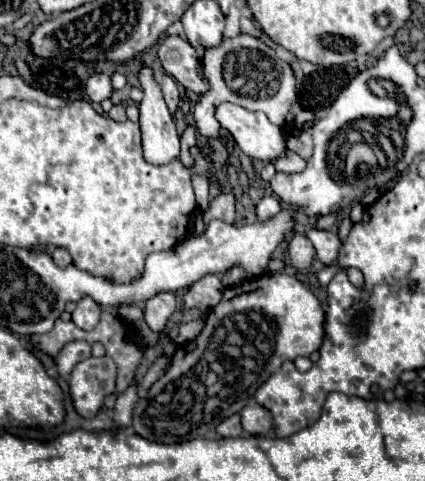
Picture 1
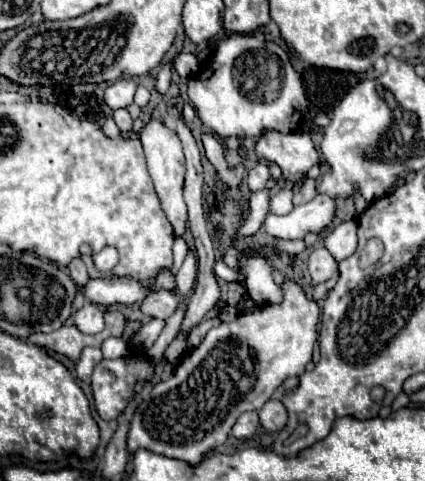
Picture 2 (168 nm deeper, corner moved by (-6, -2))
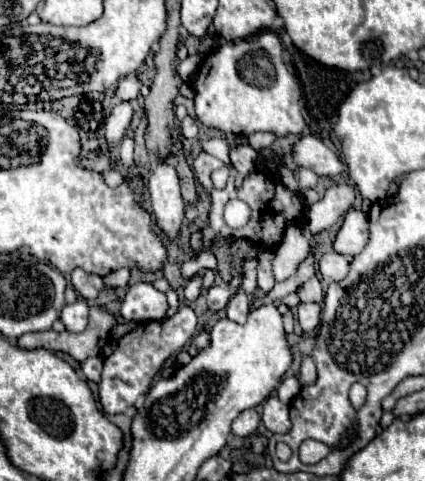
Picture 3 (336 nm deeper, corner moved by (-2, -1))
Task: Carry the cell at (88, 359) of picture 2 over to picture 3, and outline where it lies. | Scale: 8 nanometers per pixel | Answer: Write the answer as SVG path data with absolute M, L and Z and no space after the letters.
M88 357L82 365L80 365L84 377L88 381L98 383L100 381L100 373L102 373L102 357Z

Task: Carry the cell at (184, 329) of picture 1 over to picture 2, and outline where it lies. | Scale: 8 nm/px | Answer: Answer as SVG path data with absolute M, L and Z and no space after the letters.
M212 318L212 320L204 320L204 322L196 324L196 326L190 330L190 334L188 334L188 346L190 346L190 348L196 348L196 346L200 346L202 338L206 336L206 332L208 332L210 328L218 326L218 324L220 324L220 320L218 320L218 318Z

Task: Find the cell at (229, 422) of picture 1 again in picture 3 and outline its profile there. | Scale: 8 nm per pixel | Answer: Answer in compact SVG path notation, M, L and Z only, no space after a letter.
M246 409L244 413L240 413L234 423L232 423L232 433L236 437L248 437L256 433L256 427L260 423L260 415L256 413L256 409Z

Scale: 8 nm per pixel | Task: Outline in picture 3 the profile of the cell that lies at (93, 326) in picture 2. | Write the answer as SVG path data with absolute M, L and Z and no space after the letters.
M76 301L62 309L62 323L68 331L84 331L88 325L88 303Z

